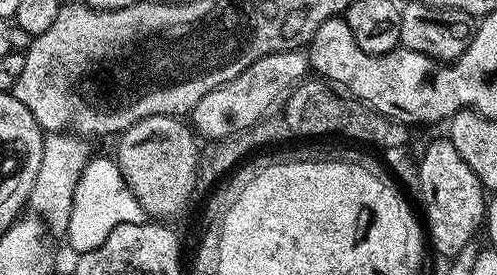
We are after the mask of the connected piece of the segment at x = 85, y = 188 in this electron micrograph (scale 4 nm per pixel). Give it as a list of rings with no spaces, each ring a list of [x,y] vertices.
[[[107,157],[101,158],[100,161],[90,160],[84,166],[70,215],[69,238],[71,237],[71,249],[75,255],[101,247],[101,243],[109,239],[109,231],[113,231],[113,227],[121,227],[125,223],[141,223],[144,219],[141,203],[137,203],[133,191],[129,191],[118,164],[112,158],[111,161]]]

